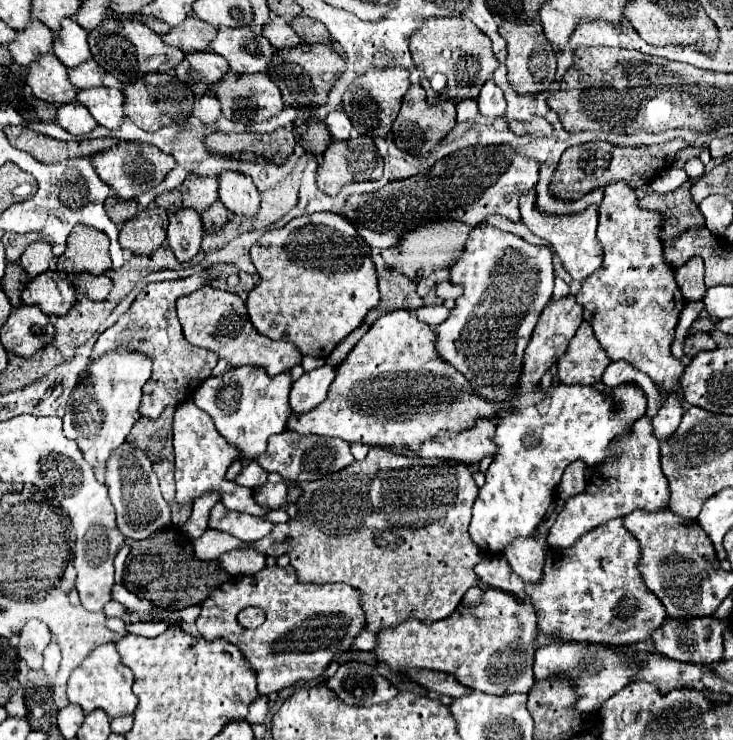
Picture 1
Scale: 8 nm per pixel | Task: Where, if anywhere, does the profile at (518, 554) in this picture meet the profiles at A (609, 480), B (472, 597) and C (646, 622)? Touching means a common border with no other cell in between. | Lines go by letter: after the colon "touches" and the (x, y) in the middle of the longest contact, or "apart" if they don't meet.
A: touches (550, 527)
B: apart
C: touches (543, 570)

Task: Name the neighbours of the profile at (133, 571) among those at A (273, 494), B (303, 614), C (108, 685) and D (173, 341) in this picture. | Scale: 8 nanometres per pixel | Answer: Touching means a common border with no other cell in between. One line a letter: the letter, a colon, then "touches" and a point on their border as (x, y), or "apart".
A: apart
B: touches (214, 589)
C: apart
D: apart

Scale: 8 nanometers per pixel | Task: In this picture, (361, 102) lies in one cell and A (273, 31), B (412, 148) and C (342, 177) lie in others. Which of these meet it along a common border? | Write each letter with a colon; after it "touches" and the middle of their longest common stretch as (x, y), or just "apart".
A: apart
B: touches (398, 110)
C: touches (363, 135)

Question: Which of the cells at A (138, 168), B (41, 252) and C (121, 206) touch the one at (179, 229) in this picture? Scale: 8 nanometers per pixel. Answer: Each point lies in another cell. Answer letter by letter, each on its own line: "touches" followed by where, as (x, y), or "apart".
A: apart
B: apart
C: apart

